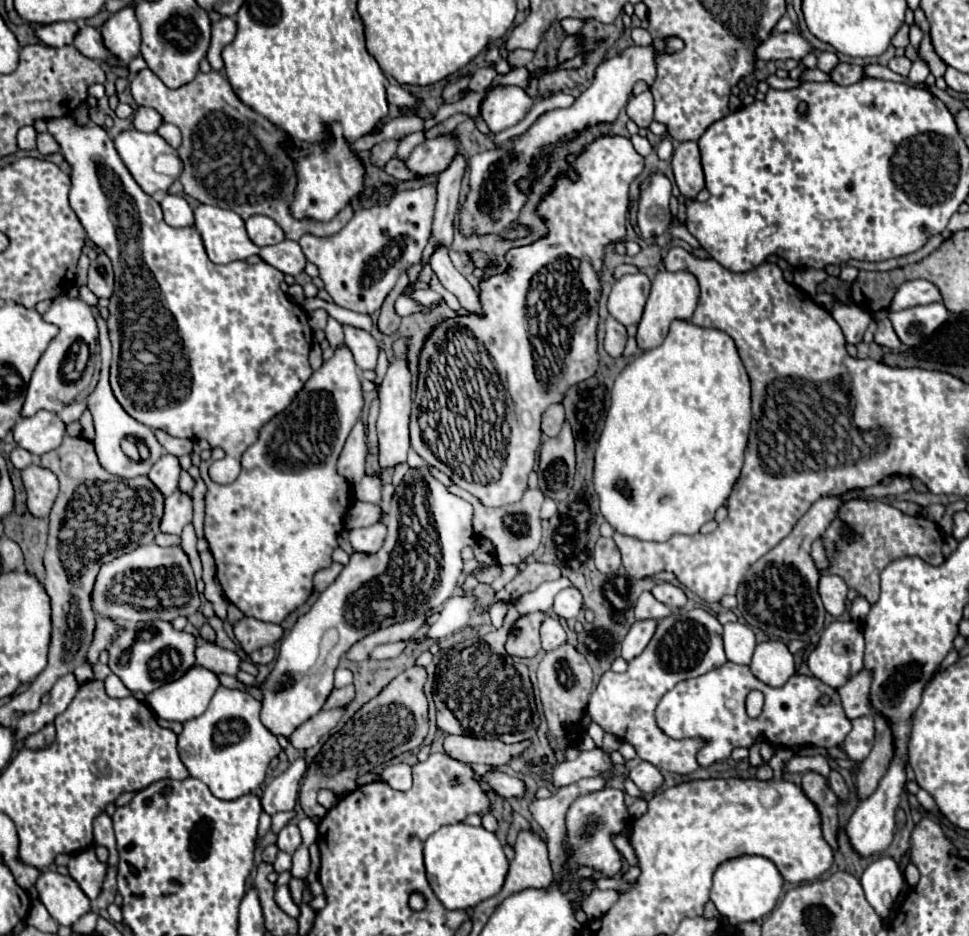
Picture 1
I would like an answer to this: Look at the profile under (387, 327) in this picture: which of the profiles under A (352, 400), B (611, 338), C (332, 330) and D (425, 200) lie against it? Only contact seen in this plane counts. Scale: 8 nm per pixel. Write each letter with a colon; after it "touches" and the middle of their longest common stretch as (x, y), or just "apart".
A: apart
B: apart
C: apart
D: touches (392, 288)

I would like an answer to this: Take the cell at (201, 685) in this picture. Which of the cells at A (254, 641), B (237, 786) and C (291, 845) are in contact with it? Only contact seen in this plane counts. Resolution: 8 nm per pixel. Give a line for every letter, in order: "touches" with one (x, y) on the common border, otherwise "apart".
A: apart
B: touches (206, 707)
C: apart

